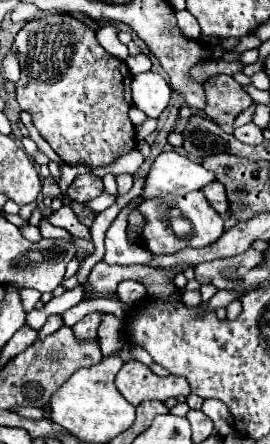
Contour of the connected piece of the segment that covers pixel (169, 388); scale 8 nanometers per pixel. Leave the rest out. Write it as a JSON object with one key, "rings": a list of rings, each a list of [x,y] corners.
{"rings":[[[138,360],[124,362],[116,376],[118,390],[130,400],[130,404],[138,406],[144,400],[168,400],[172,396],[188,396],[190,386],[186,378],[156,376],[146,364]]]}

